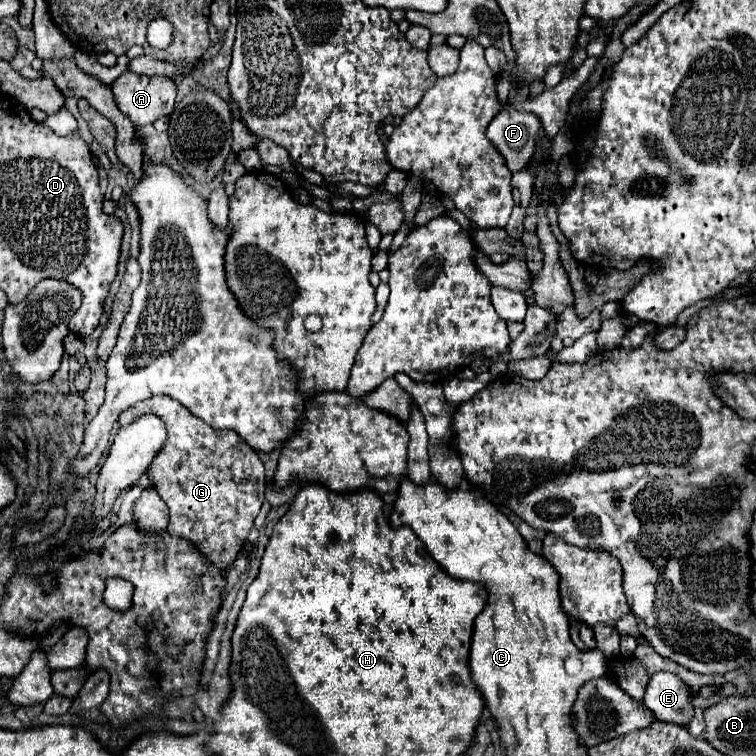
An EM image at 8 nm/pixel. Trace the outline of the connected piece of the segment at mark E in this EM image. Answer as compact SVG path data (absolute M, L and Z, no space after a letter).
M670 672L654 674L648 682L644 706L662 722L688 726L694 718L694 702L690 688Z

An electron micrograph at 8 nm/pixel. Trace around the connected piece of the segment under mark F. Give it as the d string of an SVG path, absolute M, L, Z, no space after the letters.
M506 108L490 122L490 126L486 130L486 136L494 144L494 148L504 156L508 170L510 172L520 172L520 170L528 170L530 162L534 160L536 140L540 138L540 130L542 130L542 124L540 124L540 118L536 114Z

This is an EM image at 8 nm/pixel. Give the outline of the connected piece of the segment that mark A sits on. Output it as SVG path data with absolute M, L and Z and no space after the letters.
M128 70L112 82L112 92L120 112L126 114L134 126L146 126L174 110L178 90L172 78L140 76Z

